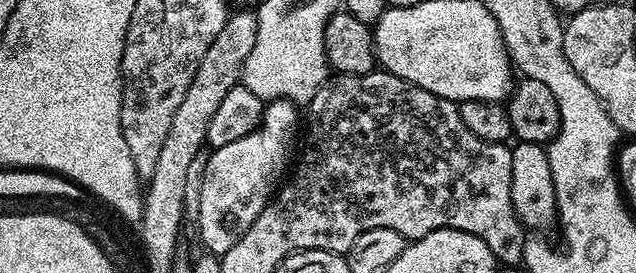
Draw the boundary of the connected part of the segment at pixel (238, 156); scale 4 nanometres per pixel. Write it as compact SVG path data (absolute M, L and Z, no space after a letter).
M269 101L260 126L250 131L250 135L242 135L242 139L226 147L211 150L202 180L201 211L195 222L209 254L223 255L230 251L250 231L254 219L262 215L289 172L299 129L301 132L302 113L294 102Z

